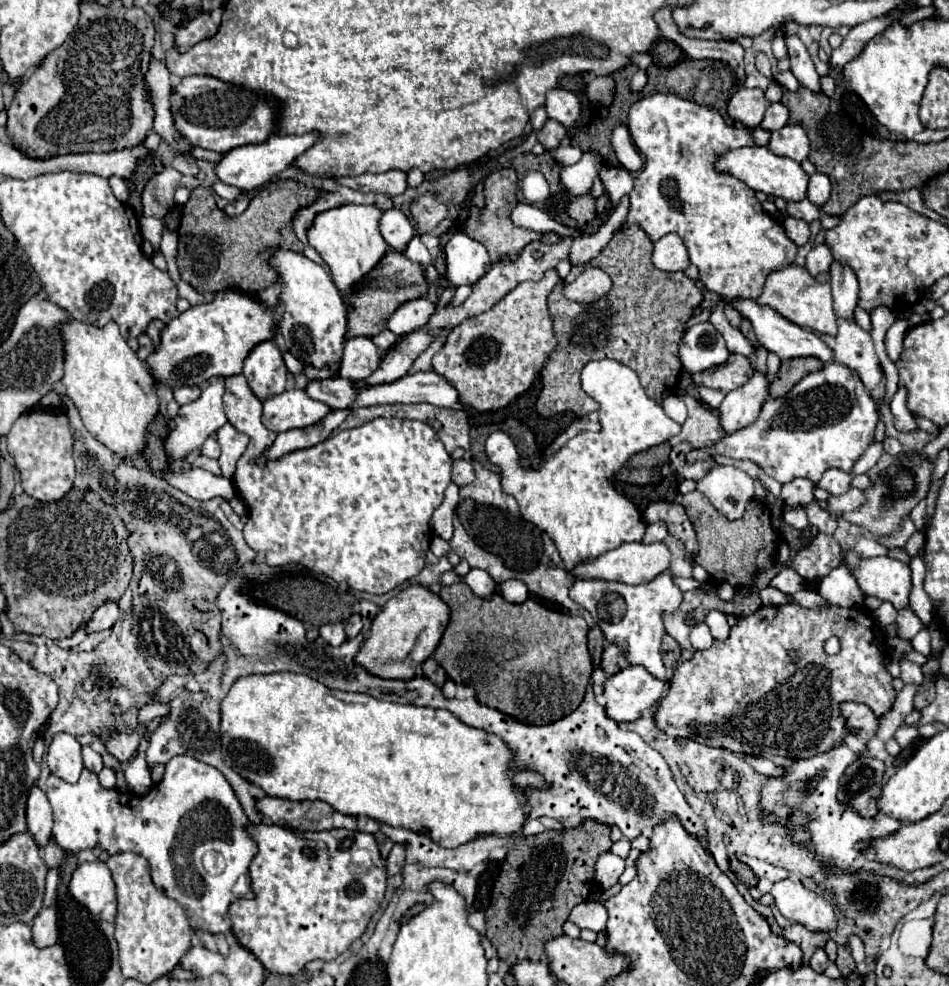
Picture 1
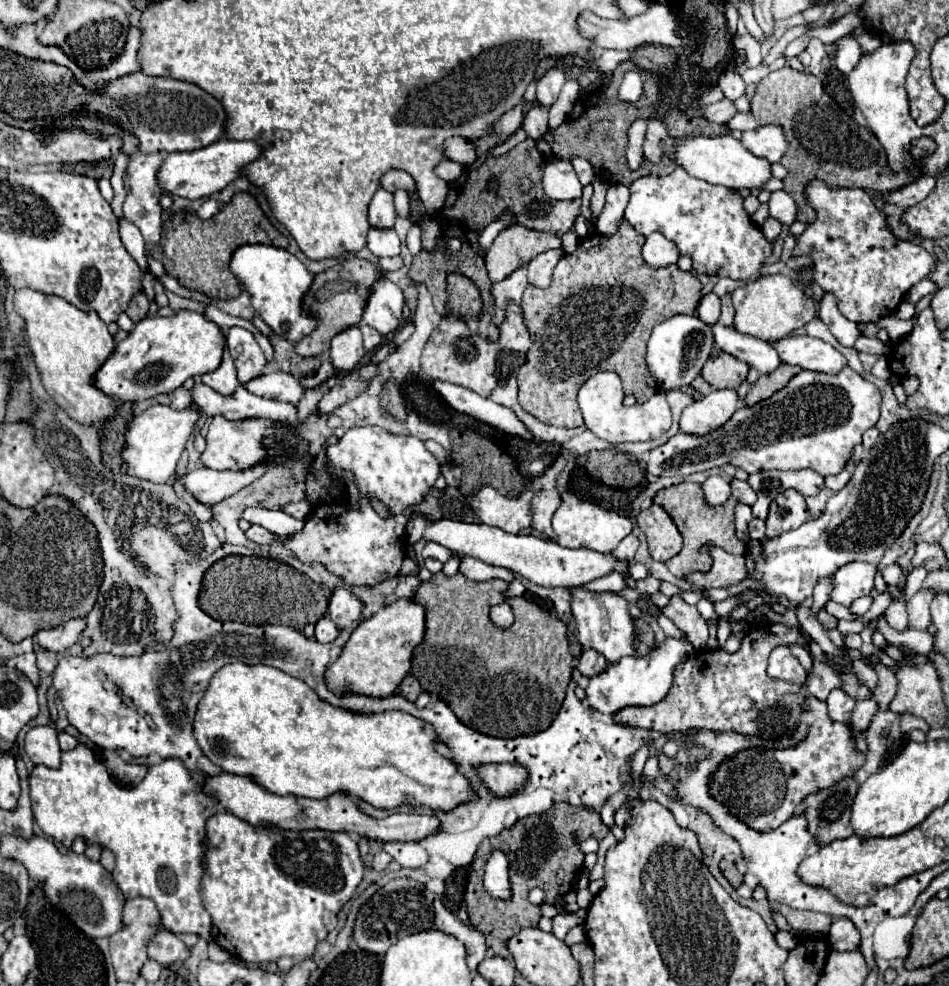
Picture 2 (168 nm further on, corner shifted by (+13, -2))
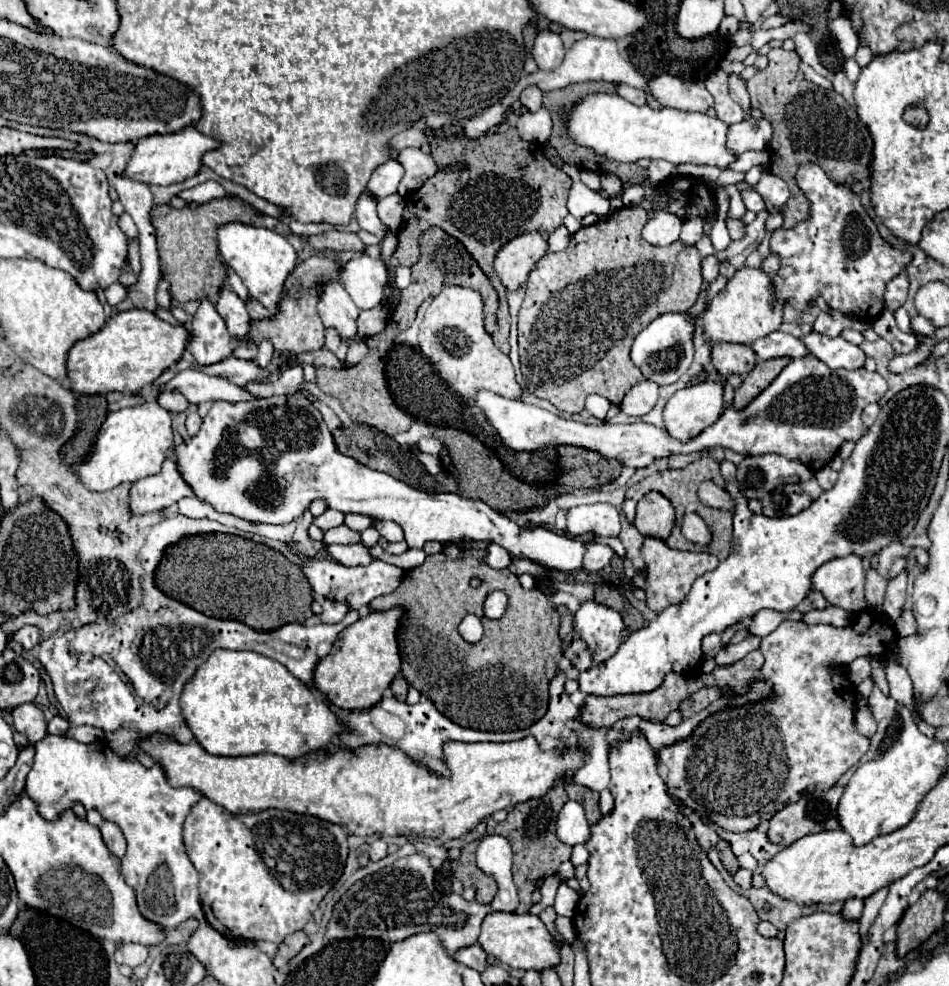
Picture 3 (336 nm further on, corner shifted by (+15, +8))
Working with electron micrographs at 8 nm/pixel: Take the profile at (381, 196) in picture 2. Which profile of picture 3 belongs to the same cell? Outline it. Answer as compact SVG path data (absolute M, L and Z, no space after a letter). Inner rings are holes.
M389 160L373 172L373 176L367 184L367 192L377 200L381 200L385 196L391 196L391 194L397 192L397 186L399 186L401 178L403 178L401 164L397 160Z

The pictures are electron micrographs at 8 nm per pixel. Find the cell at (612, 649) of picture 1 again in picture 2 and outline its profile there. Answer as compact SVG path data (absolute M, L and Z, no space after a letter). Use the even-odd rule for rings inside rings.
M583 650L581 658L579 658L579 664L577 664L577 670L583 676L591 678L591 676L603 672L605 668L607 668L607 660L599 652L595 652L595 650Z

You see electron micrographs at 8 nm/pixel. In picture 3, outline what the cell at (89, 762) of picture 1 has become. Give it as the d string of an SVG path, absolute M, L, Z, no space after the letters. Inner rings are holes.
M55 716L49 722L49 726L47 726L47 732L49 734L65 734L67 730L69 730L69 722L65 718L61 718L61 716Z

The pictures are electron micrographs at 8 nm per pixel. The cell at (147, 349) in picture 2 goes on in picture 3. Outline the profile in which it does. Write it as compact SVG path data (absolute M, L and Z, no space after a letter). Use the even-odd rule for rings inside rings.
M149 310L119 312L97 334L77 342L69 350L67 380L81 394L109 394L115 390L137 394L145 386L151 386L171 364L181 360L189 336L183 324L173 326Z

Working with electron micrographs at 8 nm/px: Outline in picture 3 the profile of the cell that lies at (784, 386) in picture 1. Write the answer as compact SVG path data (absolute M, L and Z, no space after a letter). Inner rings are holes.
M773 358L769 362L757 362L753 372L743 380L743 384L735 390L733 408L741 410L745 408L757 394L761 394L775 378L777 374L791 362L791 358Z

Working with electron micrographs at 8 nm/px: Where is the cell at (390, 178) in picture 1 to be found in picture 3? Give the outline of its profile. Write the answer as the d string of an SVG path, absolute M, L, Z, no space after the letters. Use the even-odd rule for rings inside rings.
M405 148L399 152L397 162L405 168L405 176L399 184L399 194L407 196L415 190L419 190L427 178L431 178L439 168L433 160L433 156L423 154L419 148Z

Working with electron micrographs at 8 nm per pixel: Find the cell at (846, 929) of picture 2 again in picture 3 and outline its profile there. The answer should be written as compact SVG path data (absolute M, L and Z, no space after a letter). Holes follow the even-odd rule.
M851 898L841 908L841 916L845 920L859 920L861 912L863 912L863 900L861 898Z

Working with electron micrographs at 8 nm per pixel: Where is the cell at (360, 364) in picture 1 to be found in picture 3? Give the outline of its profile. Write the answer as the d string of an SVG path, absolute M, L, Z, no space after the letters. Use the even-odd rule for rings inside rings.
M327 282L321 288L317 310L325 328L337 330L341 340L353 340L357 336L359 310L339 282Z

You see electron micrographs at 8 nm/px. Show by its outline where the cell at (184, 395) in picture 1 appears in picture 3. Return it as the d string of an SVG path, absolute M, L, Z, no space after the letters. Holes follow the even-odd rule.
M163 392L157 398L157 402L161 406L165 406L165 410L169 410L169 412L185 412L187 406L189 406L187 398L183 394L179 394L179 392Z

